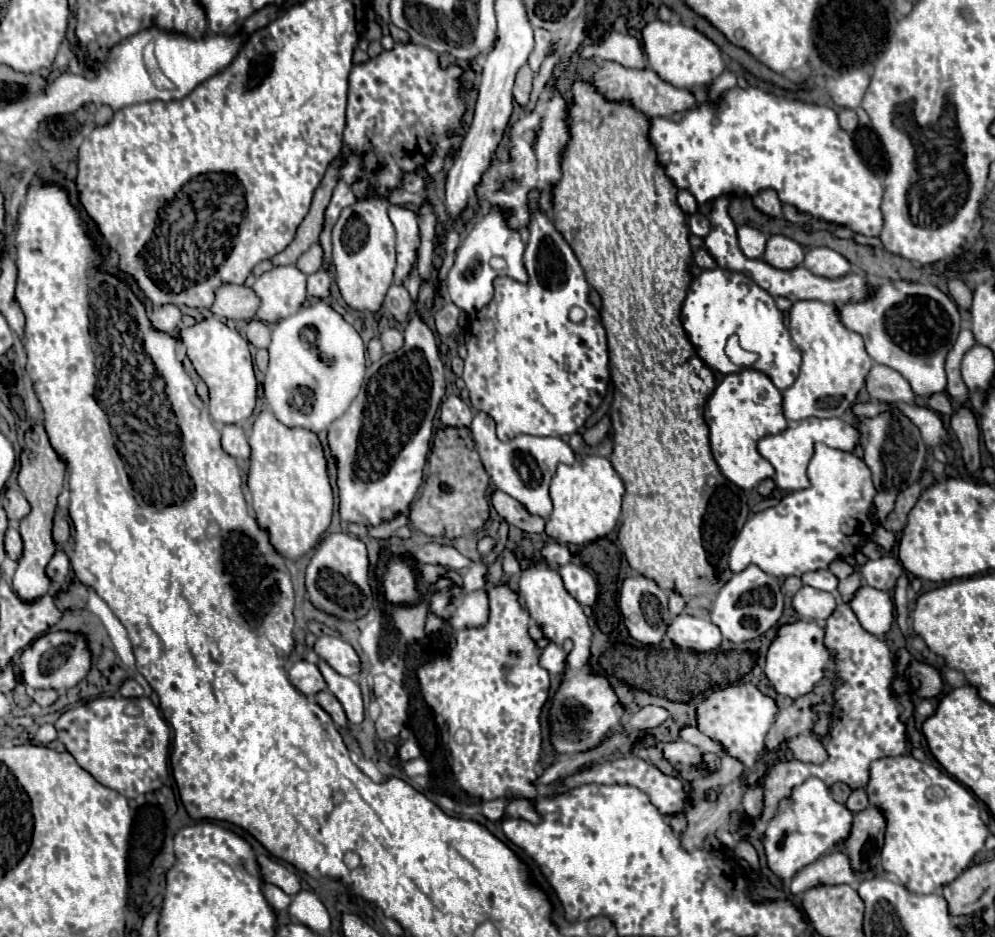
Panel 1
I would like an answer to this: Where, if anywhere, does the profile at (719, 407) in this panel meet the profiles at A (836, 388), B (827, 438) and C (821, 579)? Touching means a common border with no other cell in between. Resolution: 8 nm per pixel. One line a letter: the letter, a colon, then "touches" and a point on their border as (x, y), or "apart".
A: touches (781, 407)
B: touches (762, 455)
C: apart

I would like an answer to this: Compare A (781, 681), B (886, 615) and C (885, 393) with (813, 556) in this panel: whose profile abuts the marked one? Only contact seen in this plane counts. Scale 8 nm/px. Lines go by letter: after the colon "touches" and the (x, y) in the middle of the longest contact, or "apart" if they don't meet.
A: apart
B: apart
C: apart

